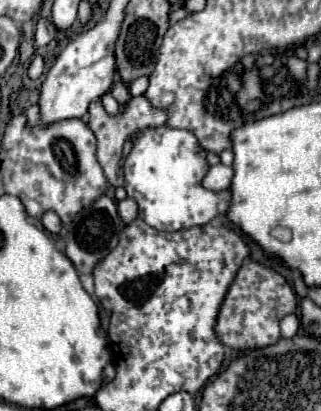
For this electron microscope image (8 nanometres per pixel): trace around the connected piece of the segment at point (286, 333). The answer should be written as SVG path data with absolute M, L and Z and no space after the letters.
M288 314L284 316L284 320L280 322L280 328L282 328L282 336L284 338L292 338L298 330L300 330L300 320L296 314Z

